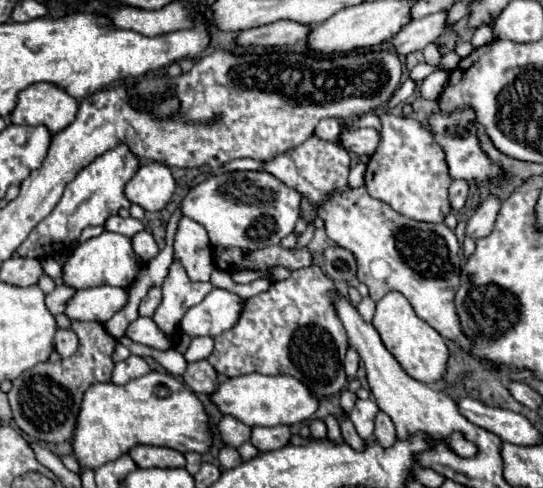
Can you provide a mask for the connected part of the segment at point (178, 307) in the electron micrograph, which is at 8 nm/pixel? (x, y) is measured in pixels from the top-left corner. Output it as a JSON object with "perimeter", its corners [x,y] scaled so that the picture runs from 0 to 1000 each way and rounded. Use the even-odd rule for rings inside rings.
{"perimeter":[[[319,533],[311,545],[311,561],[300,578],[300,619],[282,643],[282,656],[300,680],[319,689],[319,680],[330,676],[330,660],[337,643],[352,627],[366,623],[389,594],[392,582],[385,578],[381,582],[352,578],[330,533]]]}

